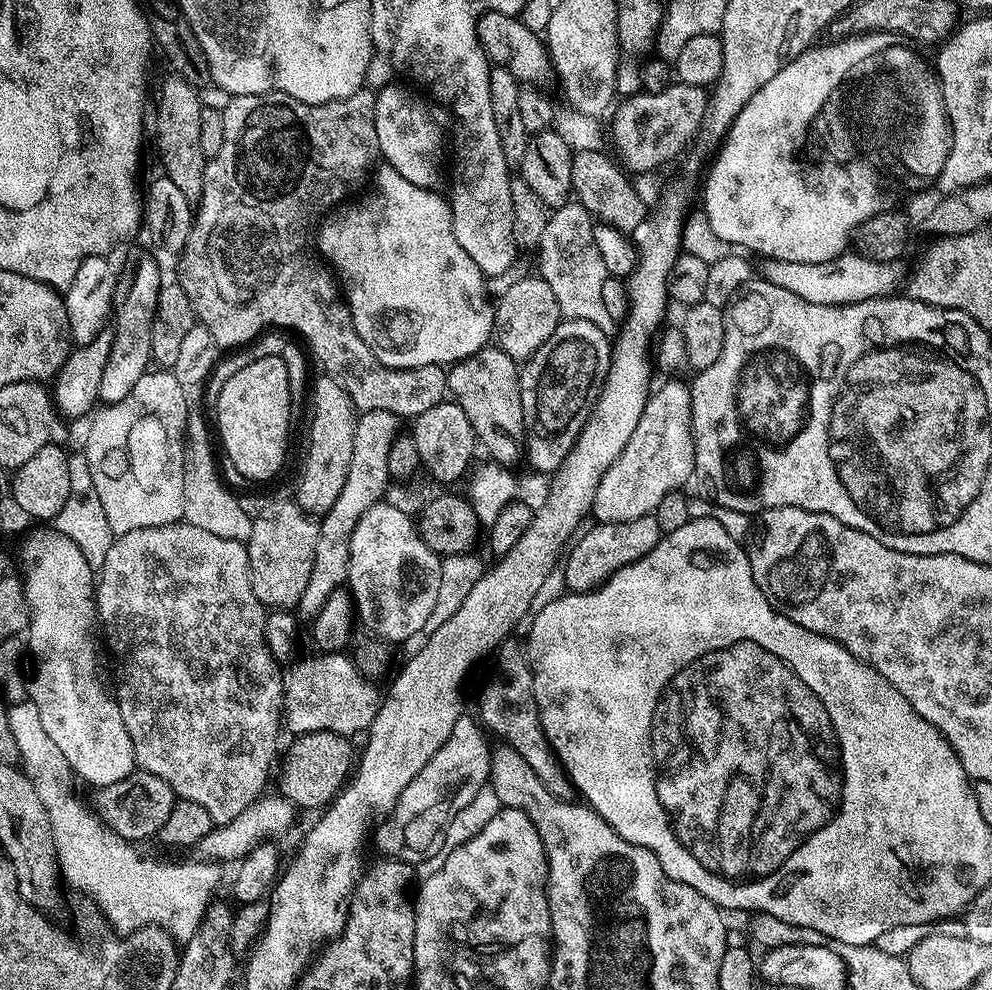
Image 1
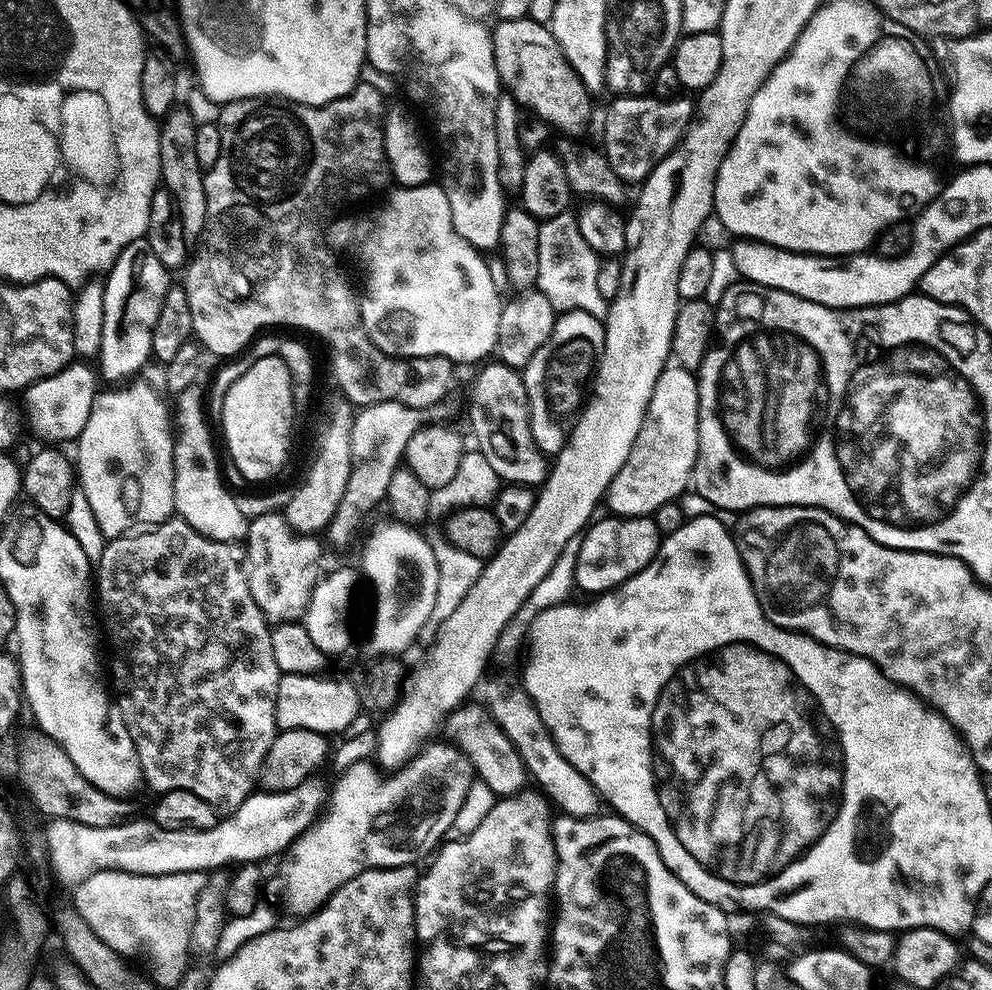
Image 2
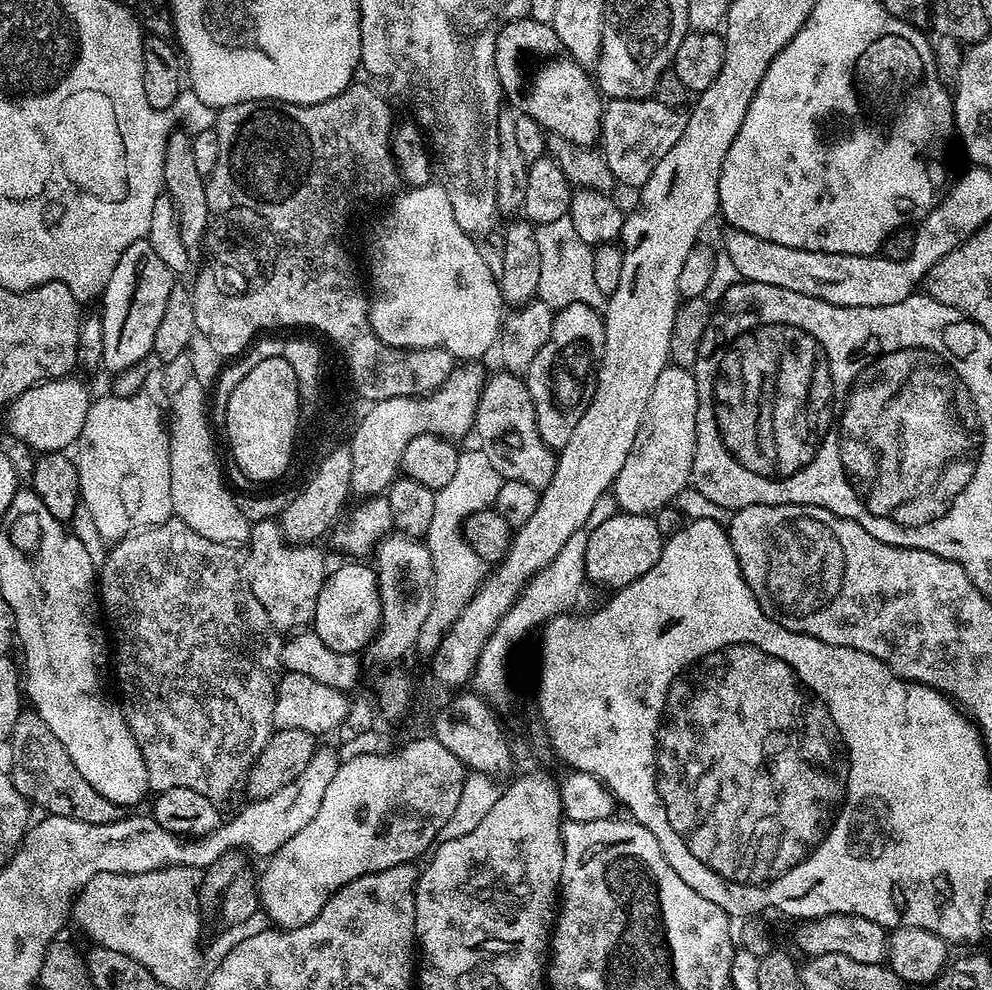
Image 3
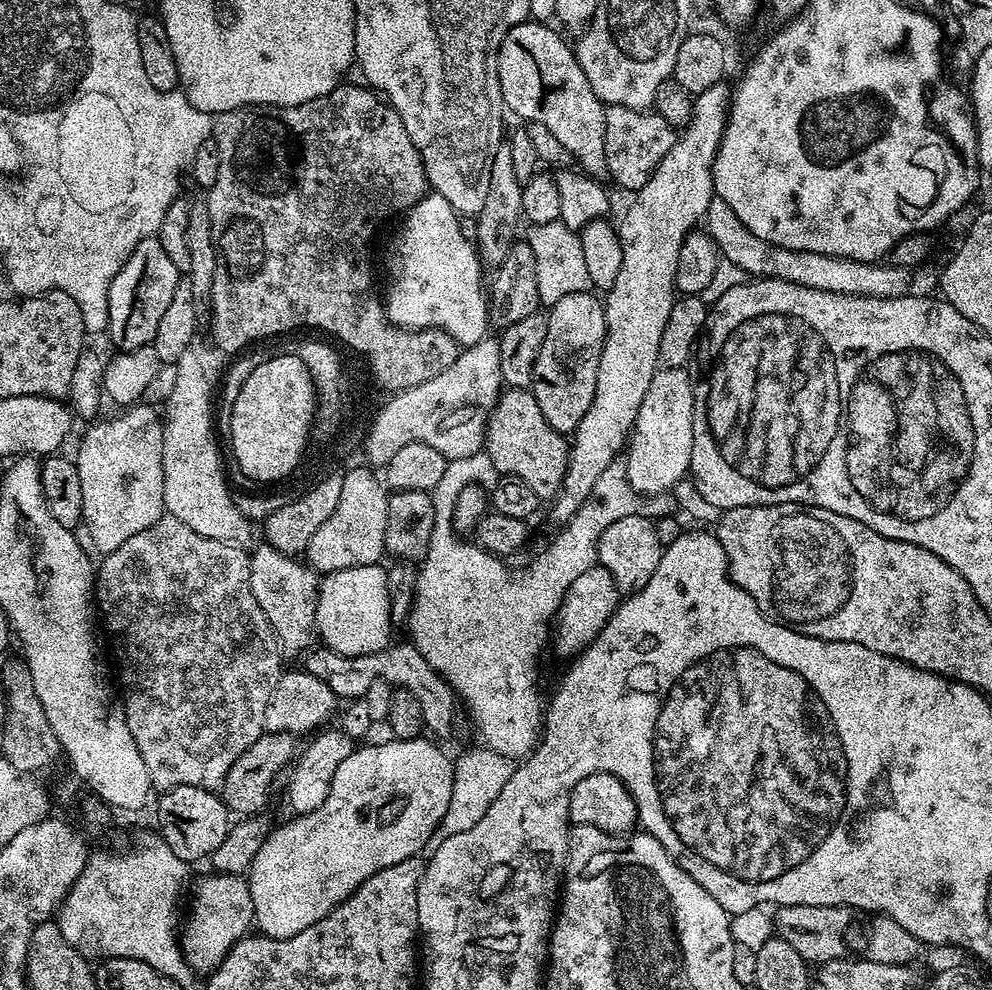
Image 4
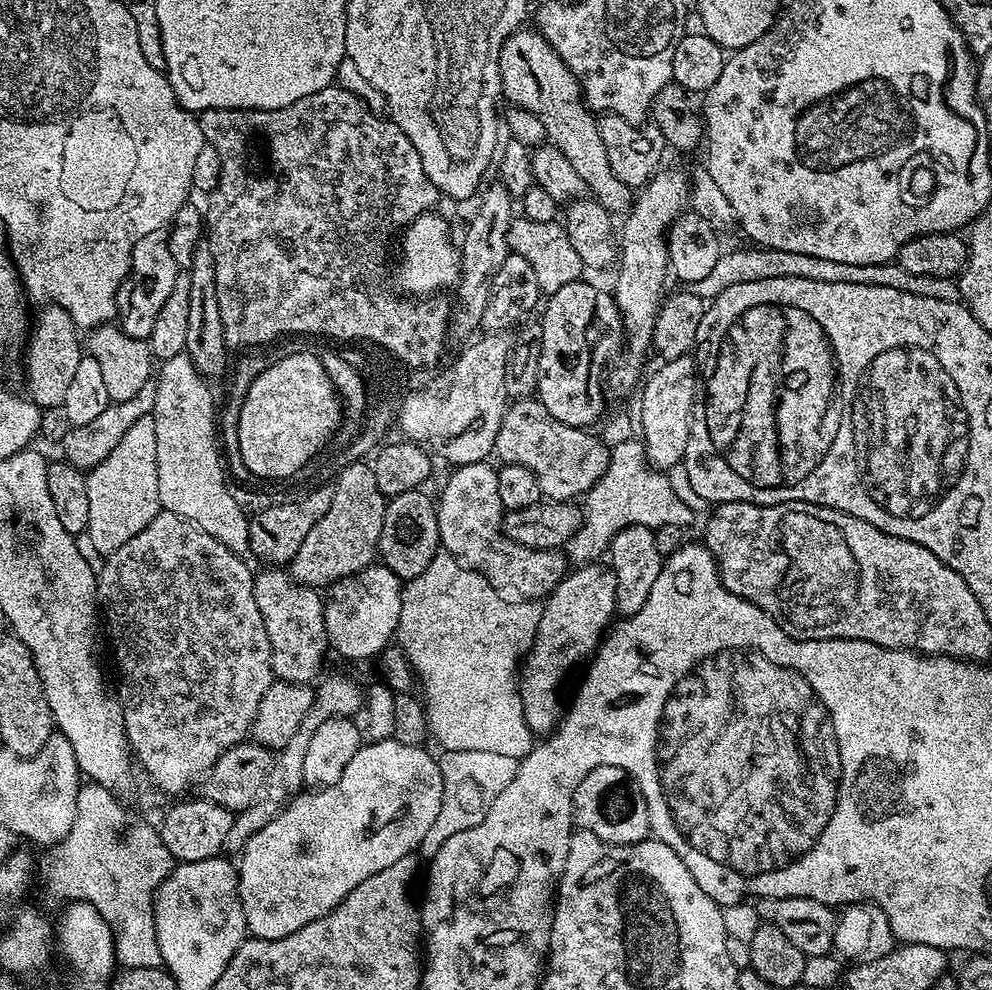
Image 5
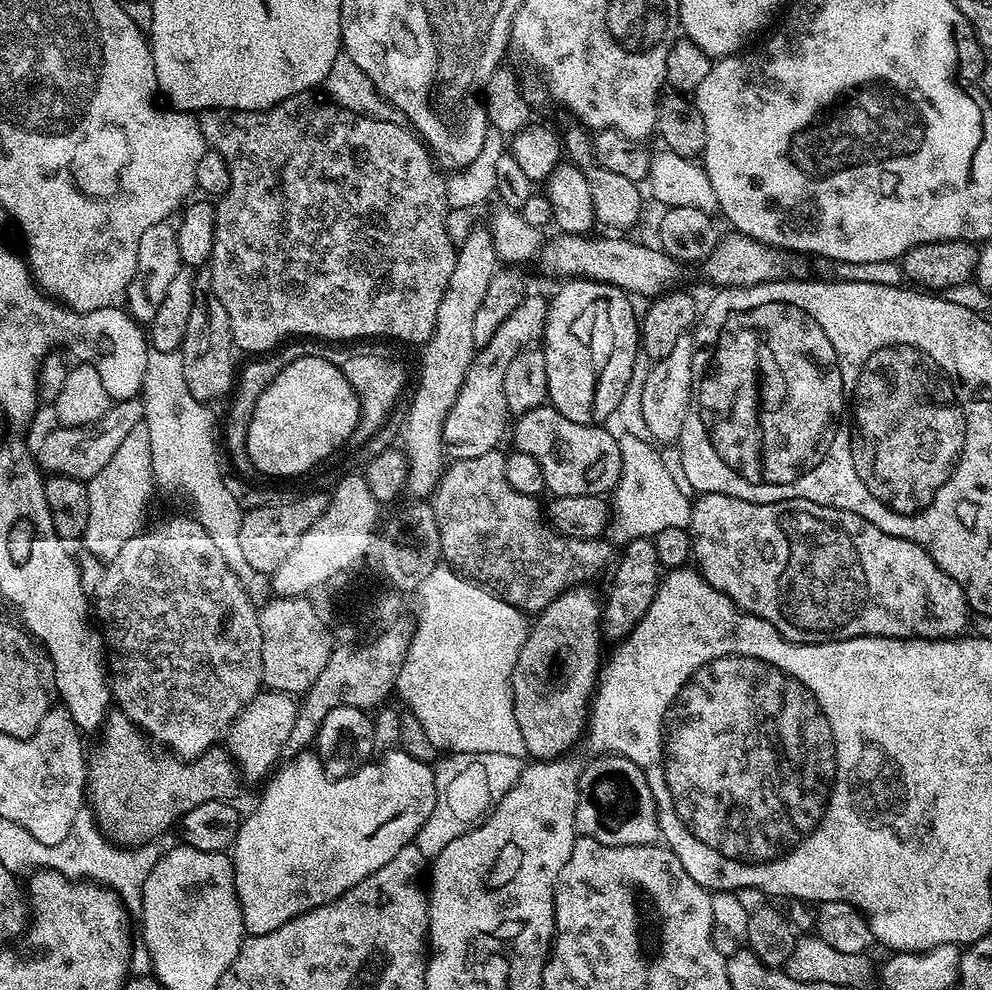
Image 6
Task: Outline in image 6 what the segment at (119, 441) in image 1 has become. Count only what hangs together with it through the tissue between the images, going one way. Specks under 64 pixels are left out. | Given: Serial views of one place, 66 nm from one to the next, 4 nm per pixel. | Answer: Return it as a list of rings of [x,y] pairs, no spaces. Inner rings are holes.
[[[144,423],[134,426],[134,430],[126,434],[114,458],[110,458],[110,462],[106,462],[106,466],[102,466],[102,470],[98,470],[98,474],[94,474],[94,478],[87,481],[87,486],[90,494],[90,519],[86,522],[82,546],[100,560],[107,562],[113,560],[118,555],[118,550],[122,550],[122,546],[126,546],[126,542],[130,542],[130,538],[134,538],[136,533],[145,527],[144,511],[147,510],[148,499],[152,496],[152,490],[154,491],[154,481],[151,470],[149,431]]]

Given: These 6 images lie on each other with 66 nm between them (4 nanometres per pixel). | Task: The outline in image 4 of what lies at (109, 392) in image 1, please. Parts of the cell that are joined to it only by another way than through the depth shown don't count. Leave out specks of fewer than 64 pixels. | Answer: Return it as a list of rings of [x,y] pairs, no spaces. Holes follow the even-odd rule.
[[[148,236],[130,254],[124,268],[118,270],[108,295],[108,326],[106,336],[112,339],[113,349],[133,352],[151,345],[154,334],[158,334],[158,322],[174,290],[182,279],[182,273],[162,250],[162,242],[156,236]]]

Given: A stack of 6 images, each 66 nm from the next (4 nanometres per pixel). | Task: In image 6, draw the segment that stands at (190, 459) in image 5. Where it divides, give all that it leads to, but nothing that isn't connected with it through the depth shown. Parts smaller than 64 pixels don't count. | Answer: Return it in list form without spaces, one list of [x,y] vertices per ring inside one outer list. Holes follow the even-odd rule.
[[[150,348],[147,352],[146,372],[143,374],[143,386],[141,397],[144,401],[144,425],[149,431],[150,458],[153,481],[157,487],[162,486],[170,492],[188,494],[194,508],[192,510],[195,519],[206,530],[222,551],[223,557],[235,573],[238,574],[243,588],[247,591],[253,605],[257,608],[264,607],[273,596],[271,577],[265,573],[254,570],[252,566],[242,558],[242,550],[239,549],[238,533],[241,529],[241,518],[244,510],[238,506],[238,502],[232,497],[230,490],[226,489],[225,473],[220,466],[216,440],[218,444],[218,430],[214,428],[214,418],[209,408],[203,401],[194,398],[190,388],[183,377],[182,358],[179,352],[160,351]]]

